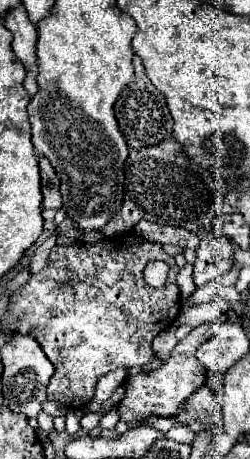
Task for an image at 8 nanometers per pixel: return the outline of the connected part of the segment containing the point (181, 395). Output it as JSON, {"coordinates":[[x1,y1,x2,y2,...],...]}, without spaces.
{"coordinates":[[212,321,212,323,204,323,200,327,194,327,182,341,178,341,178,345,172,351,172,359,168,359,160,369,156,369,148,375,136,373,136,375,126,379,126,397,118,405,120,417,122,417,120,421,128,423,130,427,136,427,138,423,144,423,148,415,170,417,170,415,176,415,182,409,184,401,206,381,206,377,204,377,206,371,196,361,194,353,206,339,216,335,212,325,218,325,218,323]]}

